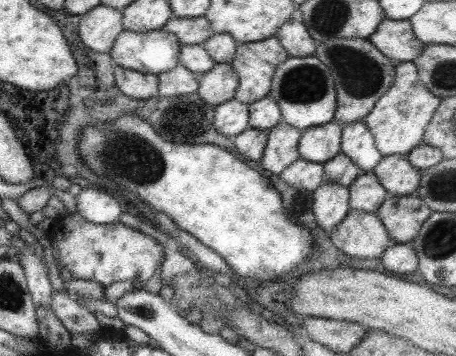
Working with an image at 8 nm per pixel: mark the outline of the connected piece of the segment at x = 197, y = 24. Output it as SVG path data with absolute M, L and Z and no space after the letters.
M173 16L161 29L176 35L181 45L201 44L213 34L209 22L203 16L194 18Z

